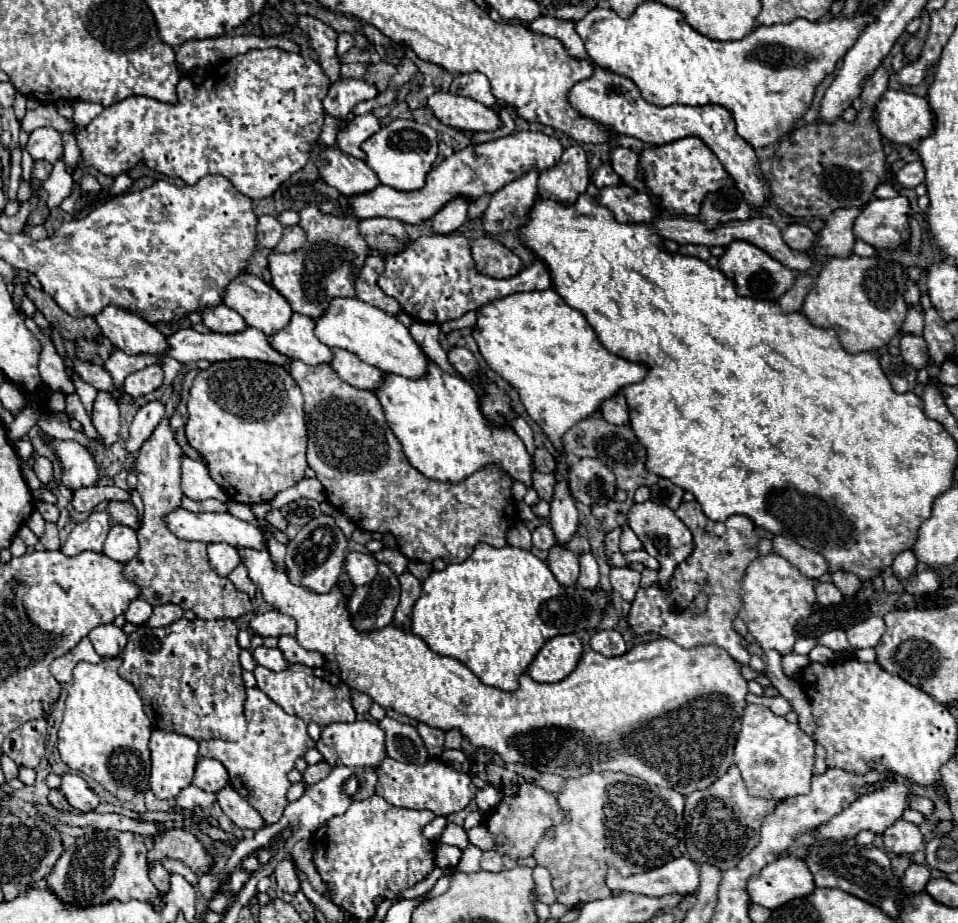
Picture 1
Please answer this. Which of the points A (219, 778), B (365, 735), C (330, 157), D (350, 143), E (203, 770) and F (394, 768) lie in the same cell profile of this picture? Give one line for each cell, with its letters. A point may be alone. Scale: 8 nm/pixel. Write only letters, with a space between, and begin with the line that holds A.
A E
B
C
D
F

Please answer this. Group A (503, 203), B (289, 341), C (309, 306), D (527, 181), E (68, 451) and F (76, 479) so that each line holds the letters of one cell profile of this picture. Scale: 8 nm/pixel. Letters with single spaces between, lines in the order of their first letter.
A D
B
C
E F

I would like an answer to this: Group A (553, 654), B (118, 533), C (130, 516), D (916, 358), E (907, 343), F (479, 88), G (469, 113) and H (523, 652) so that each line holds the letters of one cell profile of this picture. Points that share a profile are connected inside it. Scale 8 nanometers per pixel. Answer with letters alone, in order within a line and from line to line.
A
B
C
D E
F
G
H

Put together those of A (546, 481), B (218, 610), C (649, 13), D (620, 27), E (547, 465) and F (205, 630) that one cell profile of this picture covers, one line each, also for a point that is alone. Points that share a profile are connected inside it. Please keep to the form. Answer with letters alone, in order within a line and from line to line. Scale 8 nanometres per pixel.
A
B
C D
E
F

